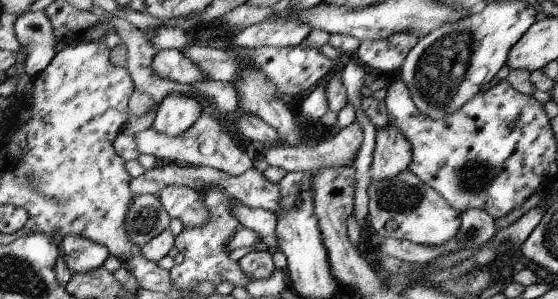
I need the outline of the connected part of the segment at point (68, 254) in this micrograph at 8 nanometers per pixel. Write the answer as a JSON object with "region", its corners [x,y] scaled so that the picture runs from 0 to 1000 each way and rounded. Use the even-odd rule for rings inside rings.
{"region":[[[116,789],[109,809],[102,809],[106,863],[113,856],[116,896],[127,910],[127,923],[145,923],[156,910],[167,910],[185,890],[192,856],[192,829],[152,803],[145,789]]]}

